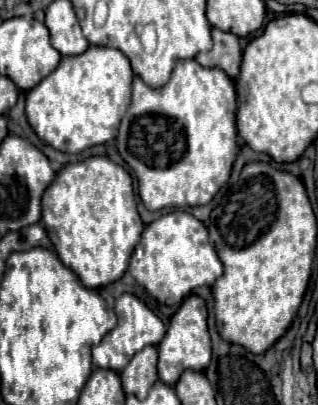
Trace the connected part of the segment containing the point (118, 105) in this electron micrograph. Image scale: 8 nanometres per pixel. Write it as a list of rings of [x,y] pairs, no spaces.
[[[89,46],[79,56],[65,56],[47,78],[27,92],[29,126],[43,142],[67,154],[105,144],[117,136],[119,122],[129,108],[133,76],[127,56],[113,48]]]

